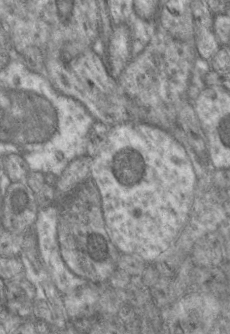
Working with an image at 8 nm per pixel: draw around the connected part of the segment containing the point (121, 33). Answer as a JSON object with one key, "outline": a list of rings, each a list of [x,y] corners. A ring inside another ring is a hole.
{"outline":[[[125,24],[113,25],[112,35],[105,45],[104,59],[110,75],[117,80],[132,59],[131,34]]]}

